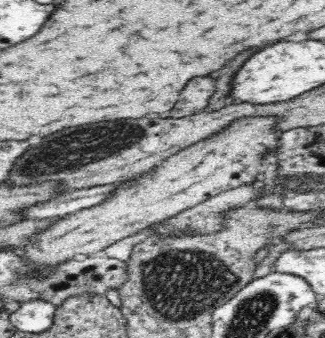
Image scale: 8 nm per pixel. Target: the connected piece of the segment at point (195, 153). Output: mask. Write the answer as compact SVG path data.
M278 115L239 117L239 119L231 121L231 125L227 125L226 129L167 157L151 171L145 171L137 177L131 177L127 181L115 184L115 189L111 189L111 193L107 195L107 199L103 199L101 205L87 207L77 213L67 213L65 217L55 218L51 225L47 225L39 233L31 235L27 239L27 243L20 248L21 260L25 260L32 268L26 274L26 279L47 279L47 277L51 277L51 273L57 269L59 264L73 259L102 255L103 250L113 243L117 243L125 237L131 237L149 226L155 226L159 222L168 220L186 209L194 208L210 197L215 197L219 193L242 185L252 185L254 181L261 179L261 173L257 167L267 160L265 157L271 155L278 147L281 132L279 132L277 124L283 118Z

